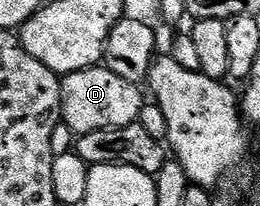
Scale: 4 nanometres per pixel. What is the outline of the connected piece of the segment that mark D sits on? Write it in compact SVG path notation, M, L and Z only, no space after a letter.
M104 66L72 72L61 82L61 120L77 136L91 134L91 130L111 130L138 123L141 107L147 103L141 91L138 85L119 78L119 74Z

